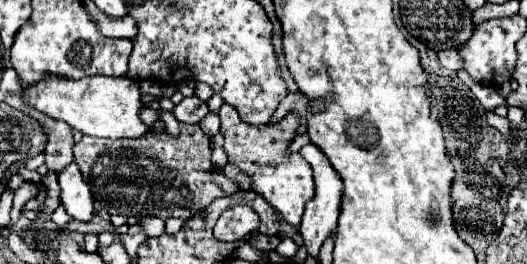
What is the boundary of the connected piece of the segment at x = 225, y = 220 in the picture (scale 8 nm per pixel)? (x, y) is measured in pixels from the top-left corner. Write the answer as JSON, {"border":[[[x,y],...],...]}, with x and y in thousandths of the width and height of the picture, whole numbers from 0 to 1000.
{"border":[[[452,773],[421,803],[406,856],[406,894],[414,909],[459,909],[467,894],[478,894],[493,856],[490,803],[474,780]]]}

